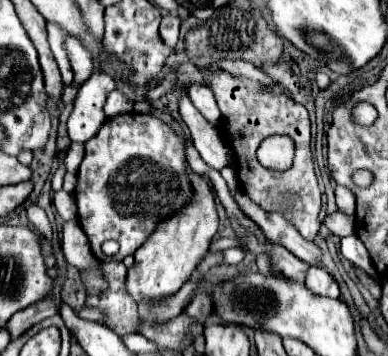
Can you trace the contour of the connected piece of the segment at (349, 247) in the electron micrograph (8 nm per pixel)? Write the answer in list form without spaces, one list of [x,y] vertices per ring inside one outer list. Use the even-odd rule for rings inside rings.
[[[350,235],[350,237],[340,239],[340,251],[342,251],[342,255],[344,255],[350,263],[354,263],[356,267],[366,269],[366,271],[372,269],[370,255],[368,255],[364,243],[362,243],[356,235]]]

